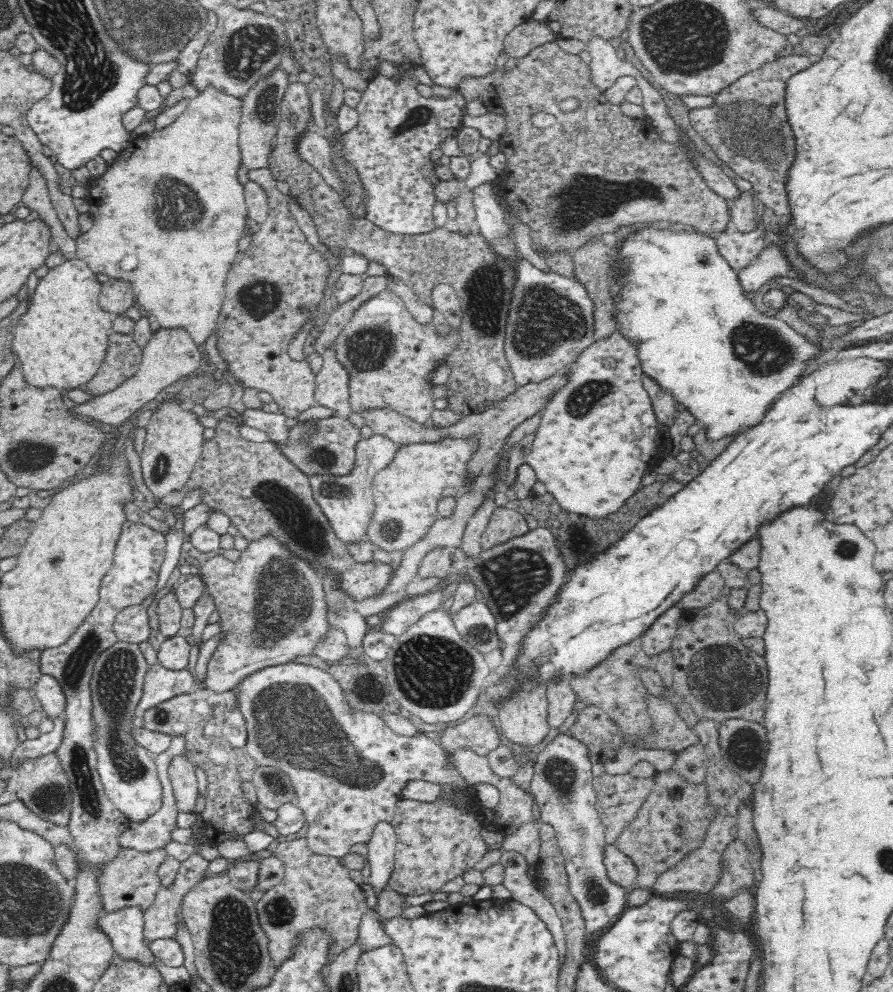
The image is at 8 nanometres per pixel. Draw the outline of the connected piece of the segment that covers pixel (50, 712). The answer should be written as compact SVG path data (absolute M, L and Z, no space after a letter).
M44 673L35 686L35 696L47 718L55 718L66 710L66 693L55 676Z

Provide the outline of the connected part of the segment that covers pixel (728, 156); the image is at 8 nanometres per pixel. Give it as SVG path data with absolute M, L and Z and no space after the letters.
M818 56L780 57L724 88L714 96L714 106L693 108L689 112L691 126L711 145L718 158L738 177L748 180L752 184L750 193L778 217L792 219L787 182L796 160L796 138L786 108L787 84L791 76L810 68L814 62L818 62Z

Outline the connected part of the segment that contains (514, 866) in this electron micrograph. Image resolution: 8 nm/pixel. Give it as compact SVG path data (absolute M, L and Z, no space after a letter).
M503 850L500 864L506 873L503 885L511 892L511 898L522 902L525 906L531 906L539 914L540 919L548 925L548 929L553 934L556 949L558 949L558 961L561 965L564 964L567 944L563 922L551 900L536 887L528 876L529 861L520 852Z

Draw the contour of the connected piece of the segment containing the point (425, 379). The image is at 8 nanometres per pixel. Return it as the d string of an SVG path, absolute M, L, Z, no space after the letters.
M386 289L352 313L332 346L335 357L348 373L350 405L354 412L360 414L368 408L390 408L413 422L426 425L431 422L430 416L434 412L434 385L431 376L440 366L446 365L450 354L454 354L454 350L459 348L460 332L457 328L450 328L445 336L440 336L434 324L417 322L406 309L402 299Z

